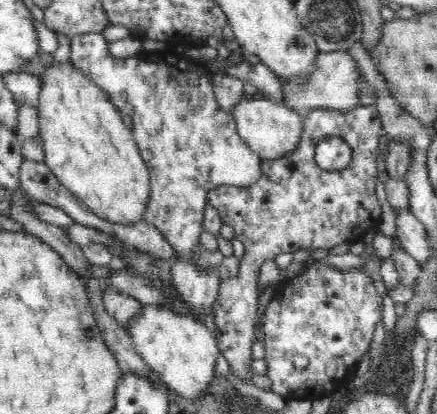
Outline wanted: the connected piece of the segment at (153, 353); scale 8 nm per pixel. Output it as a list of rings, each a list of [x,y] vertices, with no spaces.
[[[154,304],[141,305],[132,319],[129,319],[124,326],[129,340],[133,343],[135,352],[148,367],[158,374],[168,384],[170,389],[178,392],[184,397],[196,397],[208,385],[214,384],[215,359],[219,354],[214,334],[206,328],[203,322],[198,321],[192,315],[182,316],[172,312],[169,308],[162,308]]]

